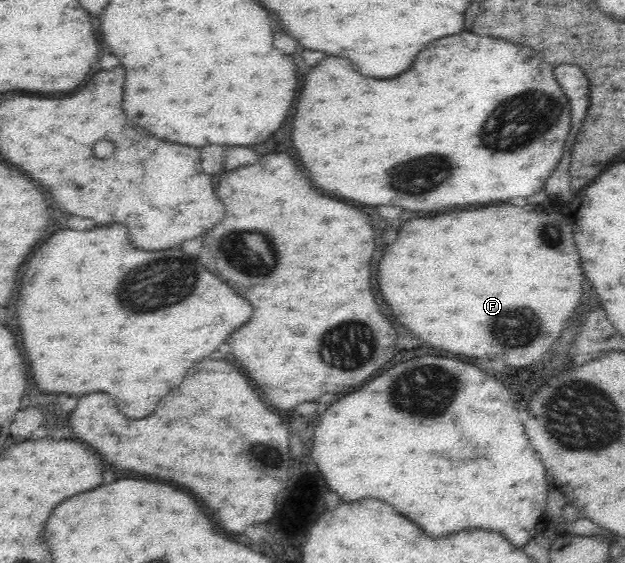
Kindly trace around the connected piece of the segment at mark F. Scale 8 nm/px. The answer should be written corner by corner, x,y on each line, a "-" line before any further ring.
547,199
537,206
523,206
515,208
509,204
503,206
485,206
477,210
459,210
459,212
449,212
449,214
439,214
435,218
413,218
407,220
393,244
387,246
379,268
379,288
383,294
383,300
391,306
395,318
407,326
413,334
421,336
429,346
435,348
445,348
453,354
463,354
463,356
473,356
481,358
487,356
491,360
503,360
511,368
523,368
527,364
537,362
549,346
555,344
555,340
561,336
561,330
565,328
565,322
573,314
573,310
579,306
581,300
581,286
583,286
583,272
581,272
581,258
575,248
573,240
573,228
567,222
566,212
560,210
555,199

